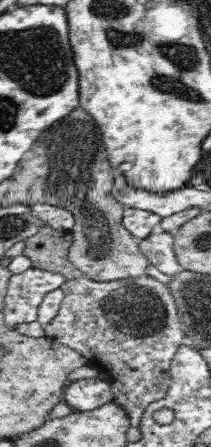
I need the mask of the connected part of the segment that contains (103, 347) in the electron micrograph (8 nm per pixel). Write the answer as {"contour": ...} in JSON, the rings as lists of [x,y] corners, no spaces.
{"contour":[[[87,276],[66,280],[60,287],[64,298],[57,317],[45,325],[46,337],[77,351],[107,381],[113,393],[112,403],[125,410],[130,425],[138,427],[147,407],[166,397],[171,383],[171,363],[179,347],[185,343],[182,319],[170,289],[159,280],[145,276],[119,280],[95,281]]]}

